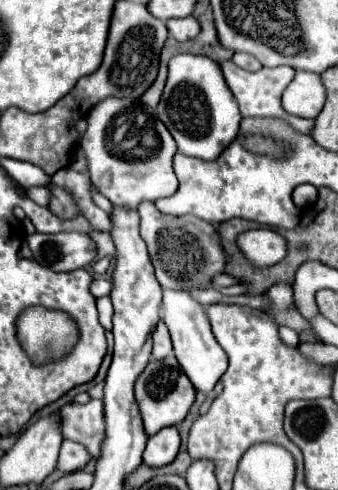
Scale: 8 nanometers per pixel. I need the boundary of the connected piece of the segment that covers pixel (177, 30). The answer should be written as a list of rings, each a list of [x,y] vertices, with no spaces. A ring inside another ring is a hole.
[[[193,16],[179,18],[179,20],[167,20],[165,24],[169,28],[169,36],[173,36],[175,40],[181,40],[181,42],[193,40],[201,32],[201,26],[199,26],[197,18],[193,18]]]

